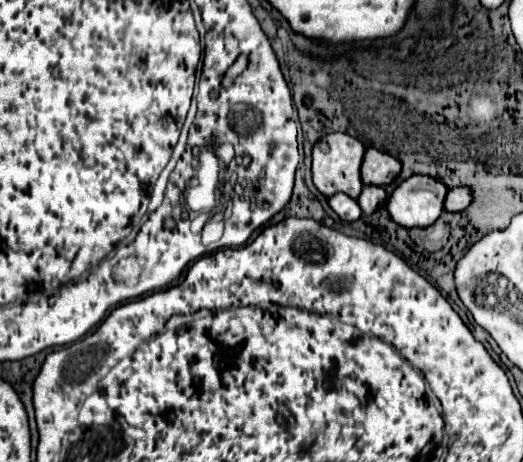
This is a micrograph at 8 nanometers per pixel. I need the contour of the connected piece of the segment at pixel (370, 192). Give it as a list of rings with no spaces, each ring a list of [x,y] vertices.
[[[364,186],[362,194],[358,196],[358,206],[364,214],[374,214],[386,202],[386,192],[380,186]]]

